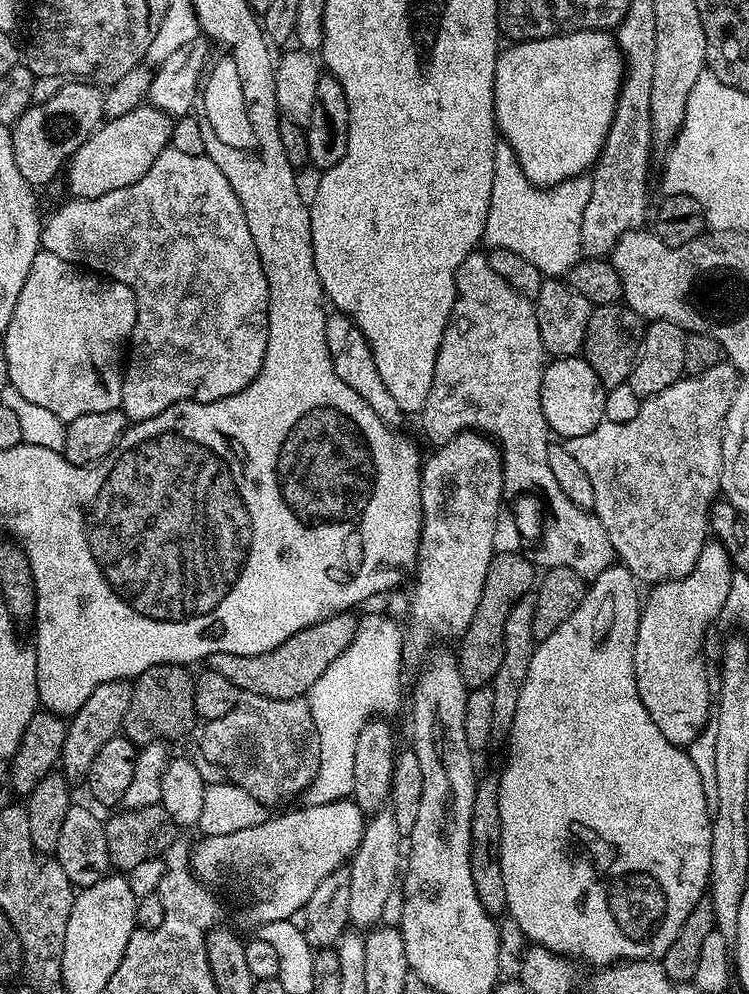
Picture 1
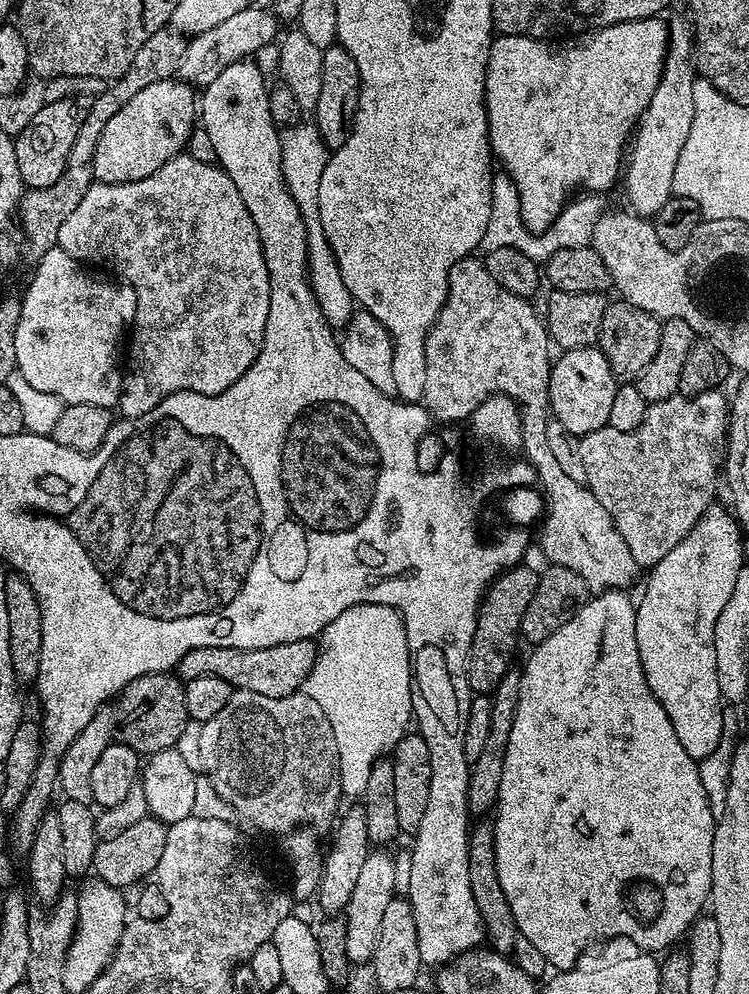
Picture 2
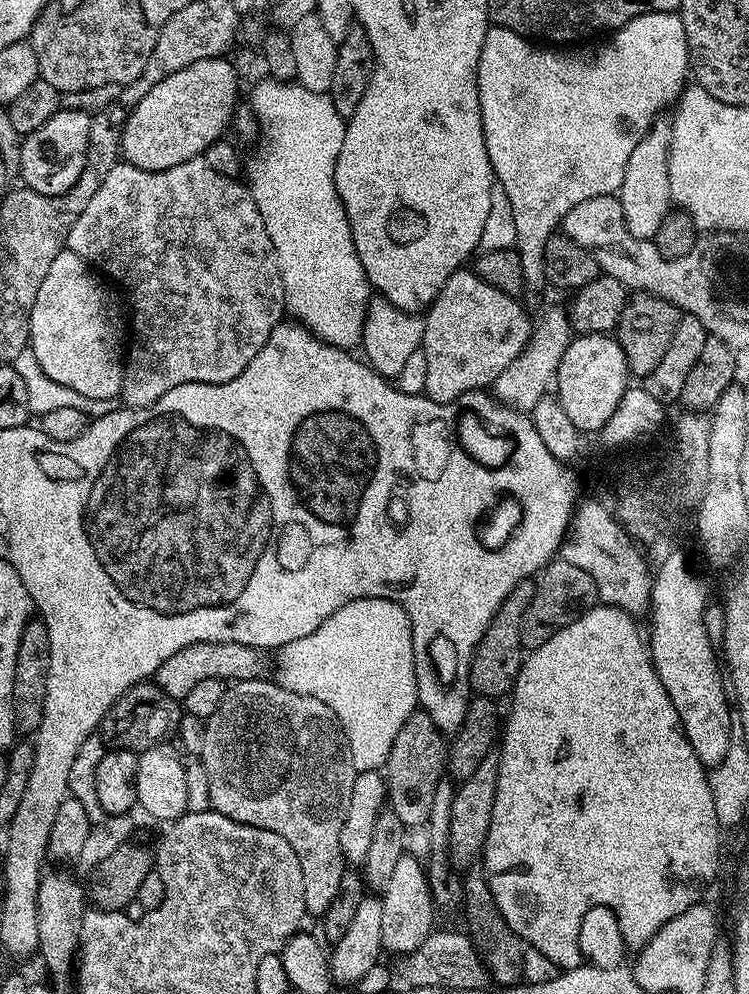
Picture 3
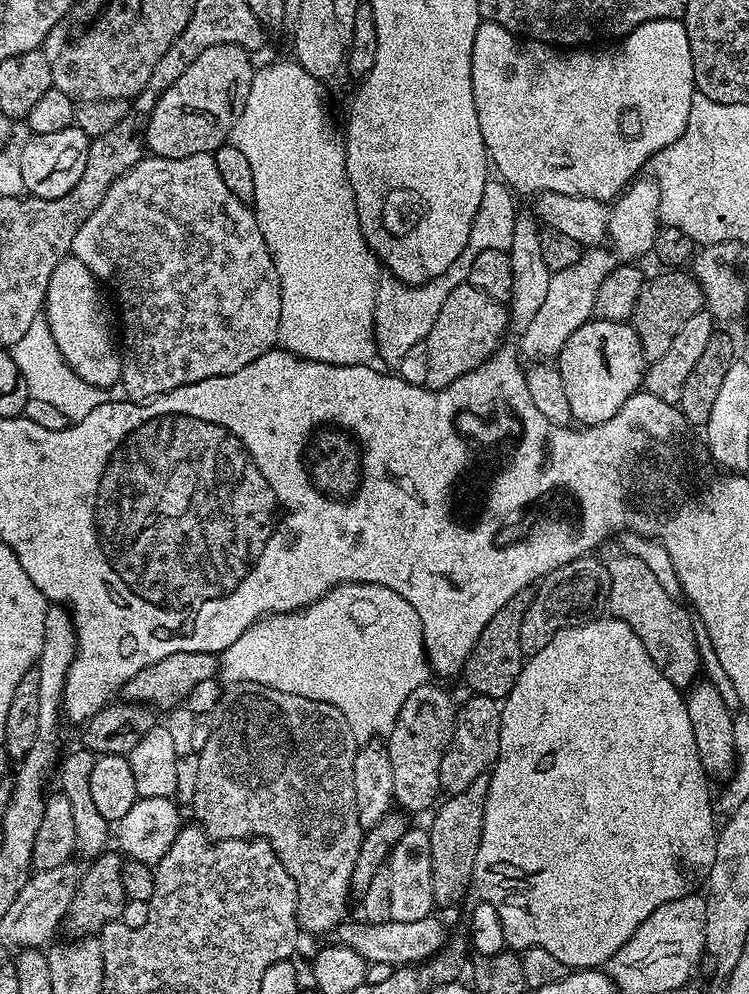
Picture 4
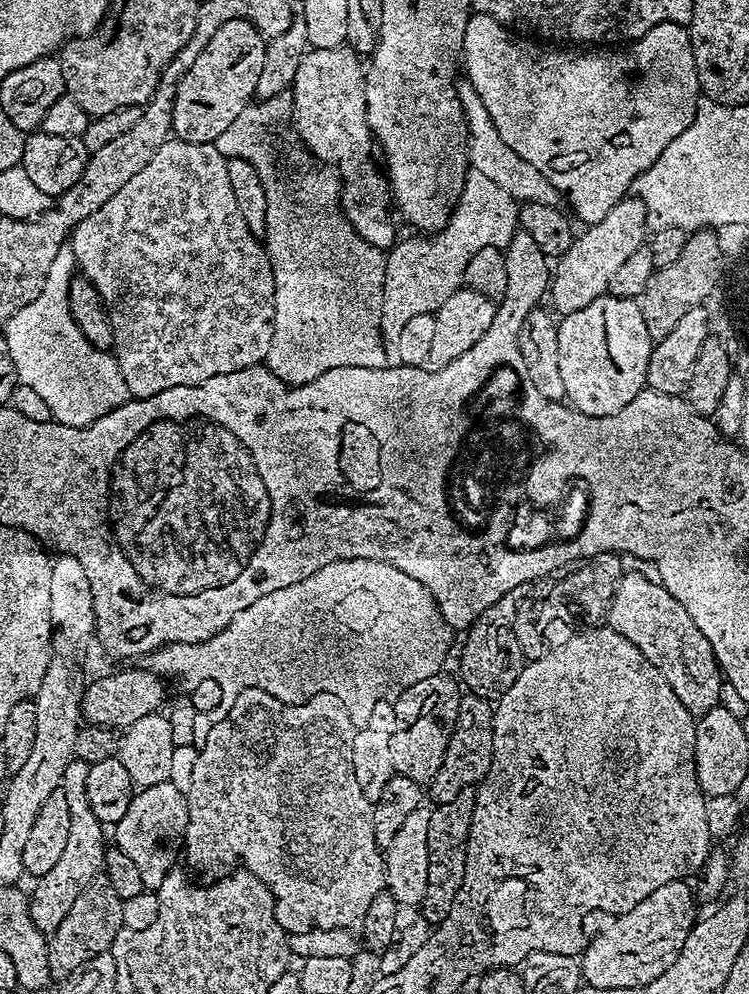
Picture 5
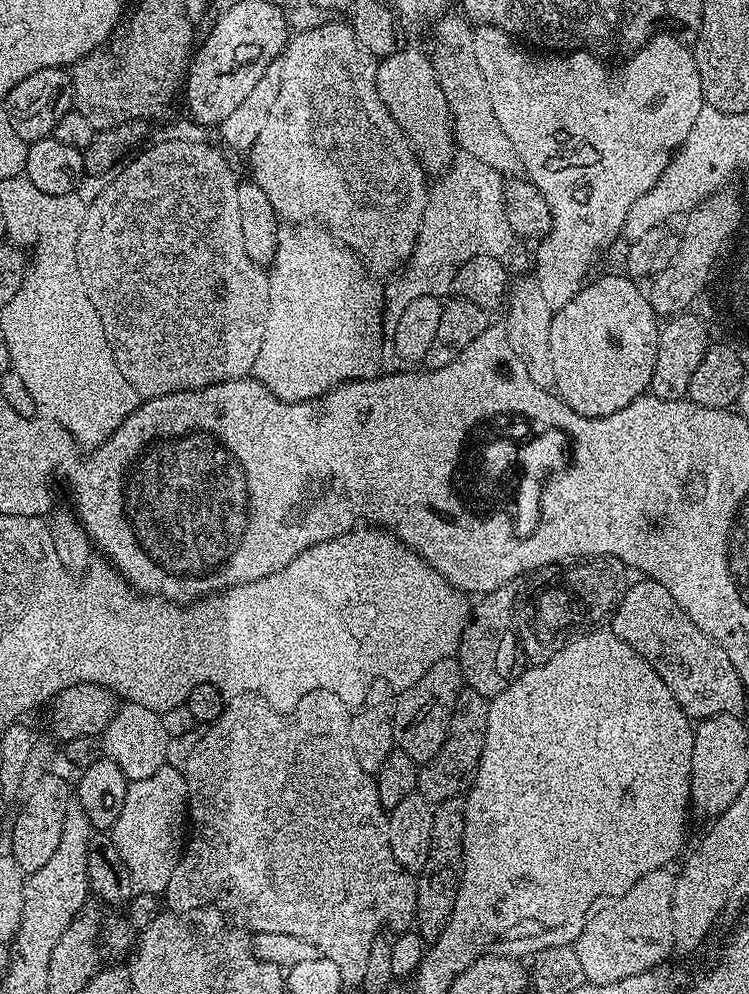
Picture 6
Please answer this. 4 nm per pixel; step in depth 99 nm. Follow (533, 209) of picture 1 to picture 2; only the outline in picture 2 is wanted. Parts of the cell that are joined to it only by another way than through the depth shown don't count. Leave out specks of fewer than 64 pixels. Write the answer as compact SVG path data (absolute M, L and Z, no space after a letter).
M500 170L492 177L492 205L490 222L486 222L486 234L482 234L480 248L485 253L490 250L513 248L537 262L547 262L555 252L583 248L591 241L594 222L605 211L605 197L600 194L580 194L565 204L558 218L544 232L531 232L522 222L522 210L518 202L518 190L507 172Z

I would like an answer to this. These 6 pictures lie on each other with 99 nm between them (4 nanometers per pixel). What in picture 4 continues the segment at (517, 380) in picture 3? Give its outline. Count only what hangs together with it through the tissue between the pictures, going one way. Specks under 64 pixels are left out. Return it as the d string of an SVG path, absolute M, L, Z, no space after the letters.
M604 246L589 247L581 251L574 266L566 266L566 270L558 270L552 274L542 307L538 309L534 322L530 322L530 326L526 326L519 337L519 351L525 357L528 355L532 362L548 362L559 357L562 346L566 346L566 338L570 338L570 334L574 334L578 326L593 319L594 298L598 296L598 286L606 282L606 274L613 272L618 263L618 257L606 249Z

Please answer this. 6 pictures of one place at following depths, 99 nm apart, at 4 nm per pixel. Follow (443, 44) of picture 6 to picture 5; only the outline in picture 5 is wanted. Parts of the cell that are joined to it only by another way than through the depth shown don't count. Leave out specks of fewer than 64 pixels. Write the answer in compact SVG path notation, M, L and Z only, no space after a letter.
M460 82L456 85L456 93L460 99L460 105L464 111L464 121L468 127L468 162L471 171L483 174L506 190L520 204L537 204L538 206L550 206L559 209L562 204L562 195L554 185L539 173L526 158L514 154L506 142L502 142L502 134L498 134L498 126L490 122L490 114L486 111L486 105L472 84Z

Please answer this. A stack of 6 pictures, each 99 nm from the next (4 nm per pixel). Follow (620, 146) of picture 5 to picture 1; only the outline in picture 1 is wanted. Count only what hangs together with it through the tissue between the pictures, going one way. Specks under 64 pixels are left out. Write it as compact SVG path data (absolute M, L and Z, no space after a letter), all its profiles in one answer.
M608 30L567 32L561 36L551 36L545 40L512 42L497 55L496 69L494 70L494 114L496 115L496 127L503 143L508 144L514 150L518 166L522 166L526 178L530 178L532 184L538 185L539 188L553 188L556 184L562 183L563 180L585 175L595 165L596 160L600 157L602 146L606 142L606 134L610 130L610 122L614 118L614 110L618 102L622 81L624 81L624 55L616 46L615 35Z

